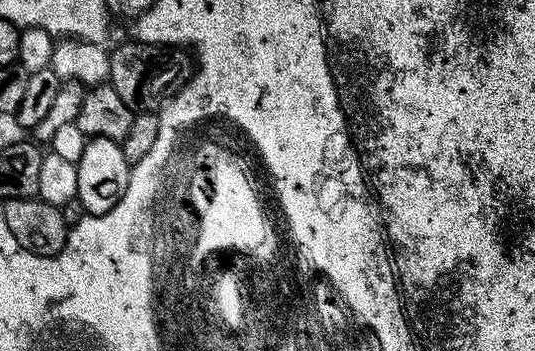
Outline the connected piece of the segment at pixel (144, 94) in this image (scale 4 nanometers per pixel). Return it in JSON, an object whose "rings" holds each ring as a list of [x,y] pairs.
{"rings":[[[122,42],[115,50],[111,49],[109,55],[108,84],[116,88],[120,100],[124,100],[130,110],[140,114],[161,111],[161,106],[191,81],[196,70],[191,55],[185,49],[159,46],[157,42]]]}

